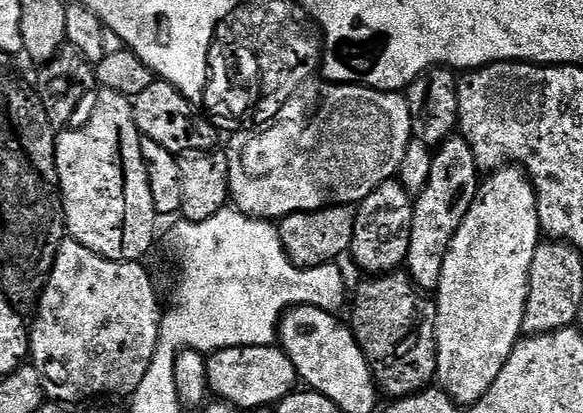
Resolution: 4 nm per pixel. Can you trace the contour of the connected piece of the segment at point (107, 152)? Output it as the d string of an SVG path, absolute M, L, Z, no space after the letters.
M100 88L94 94L95 106L91 109L91 114L87 117L87 122L84 123L80 129L75 129L76 127L67 127L62 130L56 136L55 139L55 170L59 176L59 184L65 190L63 193L63 216L65 218L65 229L69 234L70 240L72 242L84 245L89 251L93 251L97 255L101 255L105 259L110 261L122 261L122 248L124 246L124 234L125 231L125 193L124 185L126 183L126 175L124 173L125 159L117 159L117 133L125 133L125 130L134 122L135 119L135 106L133 104L132 98L121 95L117 91L112 89Z

